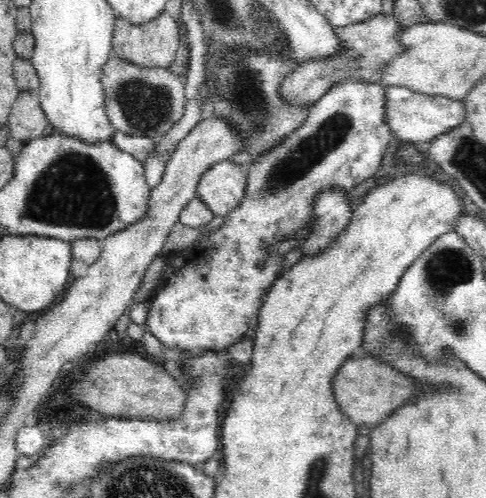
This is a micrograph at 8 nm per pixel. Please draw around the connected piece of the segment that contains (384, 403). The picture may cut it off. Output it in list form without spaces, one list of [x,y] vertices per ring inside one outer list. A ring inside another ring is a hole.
[[[359,353],[348,358],[340,366],[334,376],[333,392],[339,410],[346,414],[354,425],[364,424],[366,427],[373,427],[389,418],[398,407],[410,402],[412,398],[418,398],[426,391],[408,374],[402,374],[384,362]]]

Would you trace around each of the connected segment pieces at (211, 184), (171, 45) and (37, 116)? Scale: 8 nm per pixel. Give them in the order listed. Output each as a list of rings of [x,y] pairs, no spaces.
[[[232,160],[214,163],[202,174],[197,195],[215,215],[227,216],[246,194],[247,167]]]
[[[166,11],[153,22],[148,22],[142,26],[136,26],[117,16],[112,44],[113,54],[136,66],[156,66],[169,69],[170,64],[176,60],[176,52],[180,46],[178,24]]]
[[[21,92],[16,102],[12,105],[9,114],[10,134],[18,142],[28,142],[30,138],[38,138],[44,134],[48,126],[45,112],[38,104],[39,93]]]

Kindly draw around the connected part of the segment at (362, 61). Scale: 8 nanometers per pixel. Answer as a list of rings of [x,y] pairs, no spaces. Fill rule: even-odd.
[[[376,14],[370,20],[356,22],[355,24],[335,27],[336,35],[342,39],[342,54],[336,58],[328,60],[308,60],[296,66],[294,72],[290,72],[282,86],[280,86],[280,95],[284,101],[296,103],[296,105],[316,104],[330,88],[337,82],[344,79],[356,79],[358,81],[372,81],[375,79],[378,68],[392,62],[398,54],[404,51],[402,41],[398,39],[398,32],[406,30],[407,26],[402,26],[396,16],[391,14]]]

